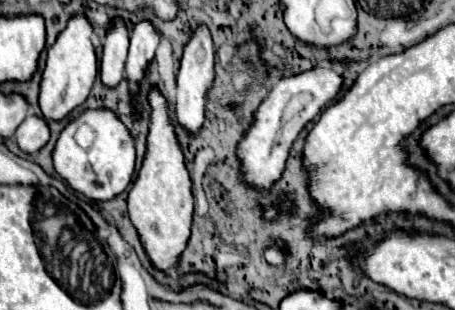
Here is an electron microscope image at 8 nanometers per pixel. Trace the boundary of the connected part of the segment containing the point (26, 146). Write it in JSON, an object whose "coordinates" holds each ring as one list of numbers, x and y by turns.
{"coordinates":[[29,114,17,128,17,144,23,152,27,154,33,154,37,152,41,146,47,144,49,140,49,126,45,122,45,118,41,116,35,116,35,114]]}

